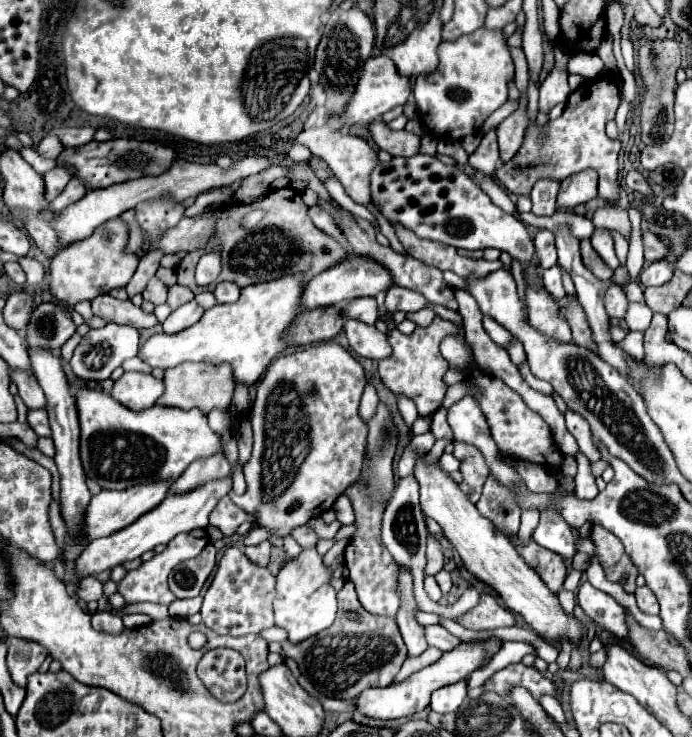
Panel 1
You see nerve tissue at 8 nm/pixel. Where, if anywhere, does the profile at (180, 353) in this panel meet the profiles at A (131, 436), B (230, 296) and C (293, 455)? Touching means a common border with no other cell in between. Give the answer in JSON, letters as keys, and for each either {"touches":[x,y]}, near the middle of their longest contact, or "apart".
{"A":"apart","B":{"touches":[232,302]},"C":{"touches":[272,360]}}

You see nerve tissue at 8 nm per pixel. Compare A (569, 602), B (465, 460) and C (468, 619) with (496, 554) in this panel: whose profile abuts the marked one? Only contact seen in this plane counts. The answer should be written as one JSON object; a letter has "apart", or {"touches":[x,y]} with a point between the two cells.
{"A":{"touches":[561,606]},"B":{"touches":[466,494]},"C":{"touches":[505,605]}}

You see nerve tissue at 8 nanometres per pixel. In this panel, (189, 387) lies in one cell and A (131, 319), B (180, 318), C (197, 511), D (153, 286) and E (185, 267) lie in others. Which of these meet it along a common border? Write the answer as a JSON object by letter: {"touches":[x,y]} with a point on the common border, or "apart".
{"A":"apart","B":"apart","C":"apart","D":"apart","E":"apart"}

